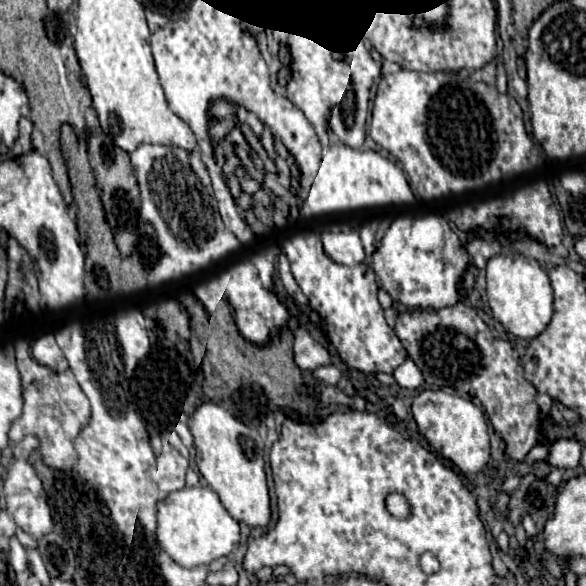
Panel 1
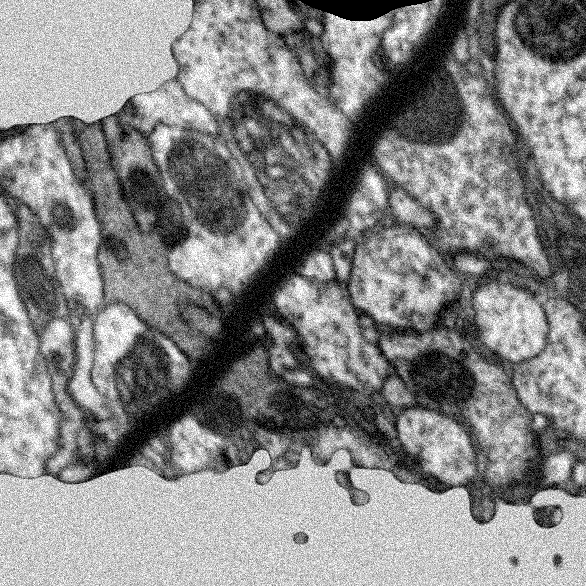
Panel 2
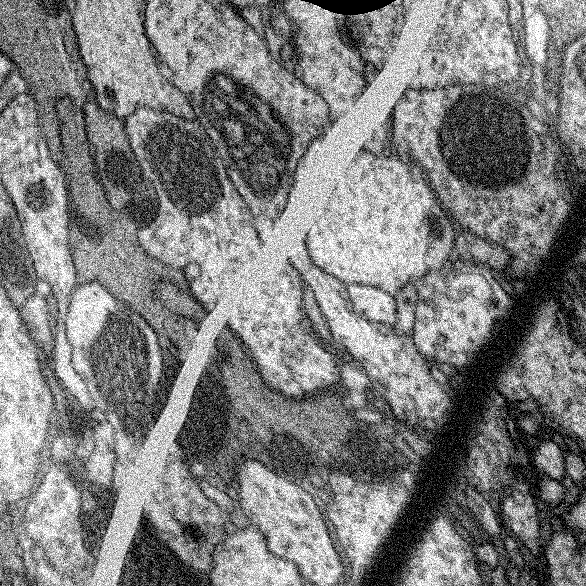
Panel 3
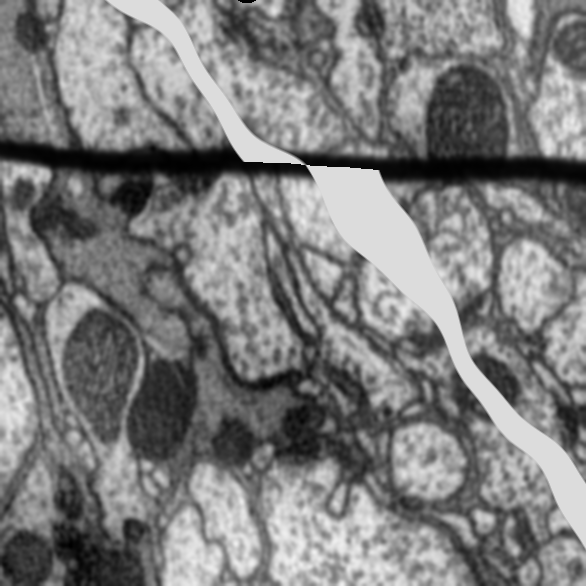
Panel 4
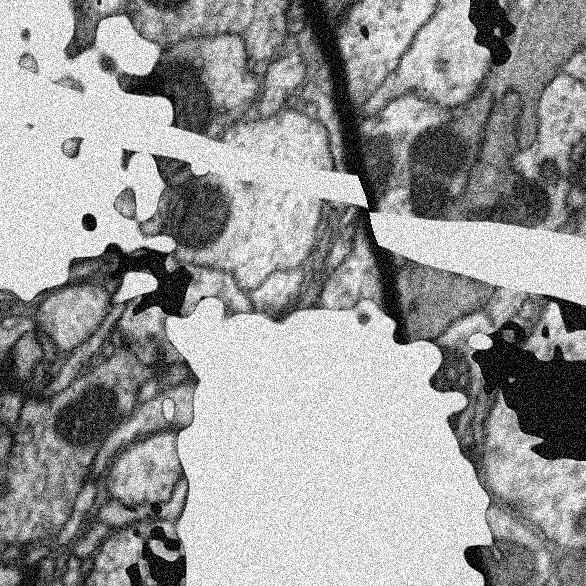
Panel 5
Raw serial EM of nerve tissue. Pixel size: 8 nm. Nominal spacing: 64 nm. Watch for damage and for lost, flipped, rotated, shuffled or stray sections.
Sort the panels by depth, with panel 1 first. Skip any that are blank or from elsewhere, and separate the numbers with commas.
1, 2, 3, 4, 5

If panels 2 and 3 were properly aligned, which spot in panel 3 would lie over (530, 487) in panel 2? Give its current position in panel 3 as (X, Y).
(519, 485)

